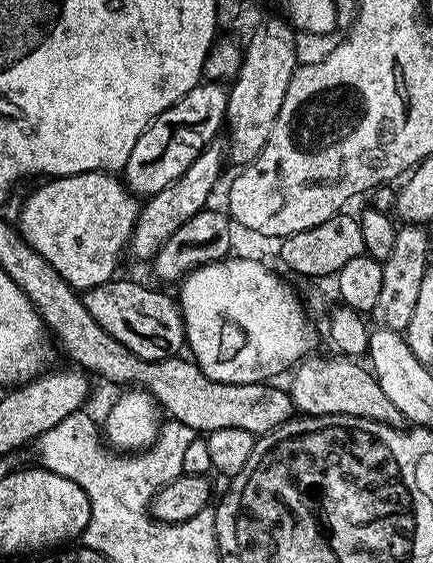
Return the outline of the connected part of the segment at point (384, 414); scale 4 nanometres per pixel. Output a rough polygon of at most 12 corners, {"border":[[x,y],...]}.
{"border":[[311,355],[288,391],[307,417],[355,416],[395,426],[400,410],[369,367]]}

